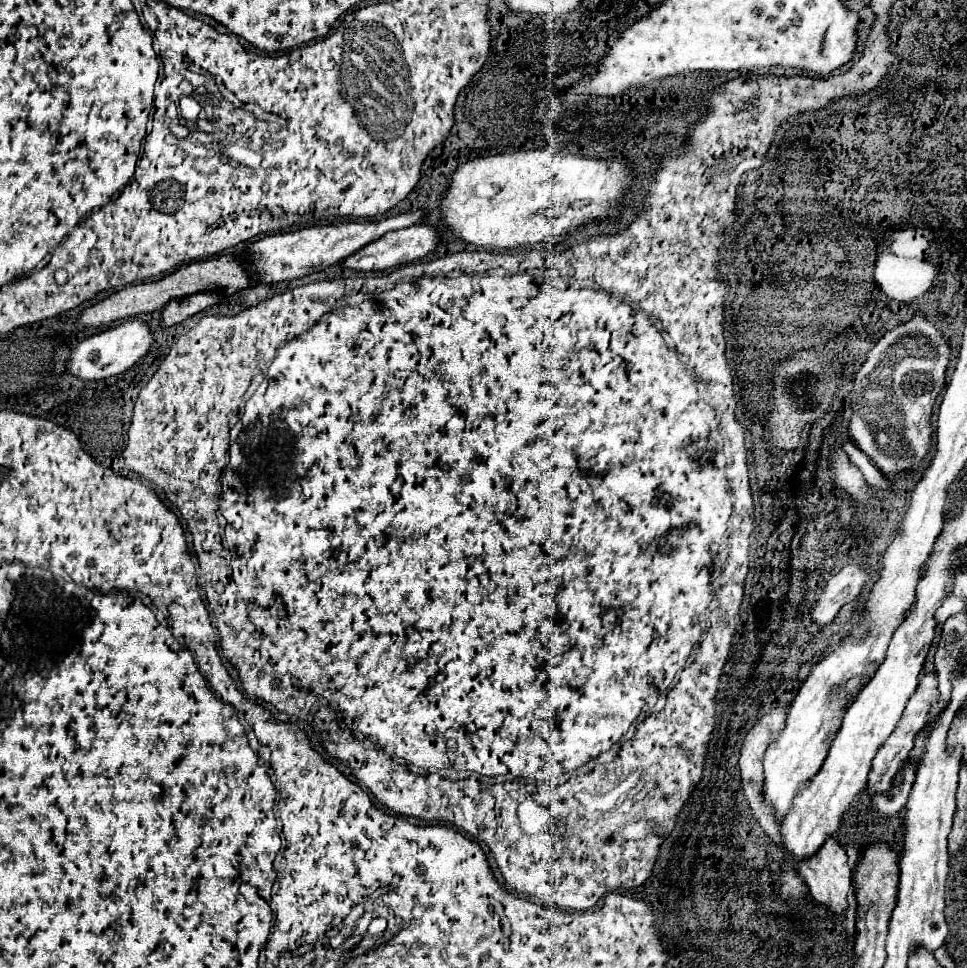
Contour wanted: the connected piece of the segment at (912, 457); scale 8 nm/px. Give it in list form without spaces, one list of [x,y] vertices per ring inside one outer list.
[[[915,315],[911,321],[885,333],[869,351],[851,391],[853,417],[849,433],[855,445],[881,469],[881,473],[891,475],[911,469],[929,453],[931,411],[945,385],[949,357],[949,343],[923,315]]]

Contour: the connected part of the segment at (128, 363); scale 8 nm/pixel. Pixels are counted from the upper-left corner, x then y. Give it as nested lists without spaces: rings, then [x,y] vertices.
[[[127,319],[115,327],[109,327],[97,335],[83,339],[71,353],[71,361],[67,363],[67,373],[81,379],[105,379],[119,375],[133,367],[141,357],[145,357],[155,345],[151,323],[141,319]]]

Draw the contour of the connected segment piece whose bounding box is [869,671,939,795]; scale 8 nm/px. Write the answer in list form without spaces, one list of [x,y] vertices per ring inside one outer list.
[[[925,673],[921,675],[921,681],[913,693],[913,697],[909,697],[907,701],[907,707],[901,715],[901,721],[897,723],[895,731],[881,743],[881,749],[877,751],[875,759],[873,759],[873,771],[869,775],[869,793],[875,795],[875,793],[881,793],[885,789],[891,787],[891,781],[893,777],[897,775],[897,771],[903,767],[903,761],[909,757],[911,749],[913,749],[913,741],[915,741],[915,735],[923,729],[925,721],[927,721],[927,713],[931,709],[931,705],[937,701],[939,693],[937,693],[937,673]]]

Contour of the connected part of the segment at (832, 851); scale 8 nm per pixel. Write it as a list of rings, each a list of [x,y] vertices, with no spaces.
[[[831,837],[809,861],[797,863],[797,873],[809,887],[809,895],[829,907],[833,913],[847,911],[847,889],[851,871],[845,849]]]

